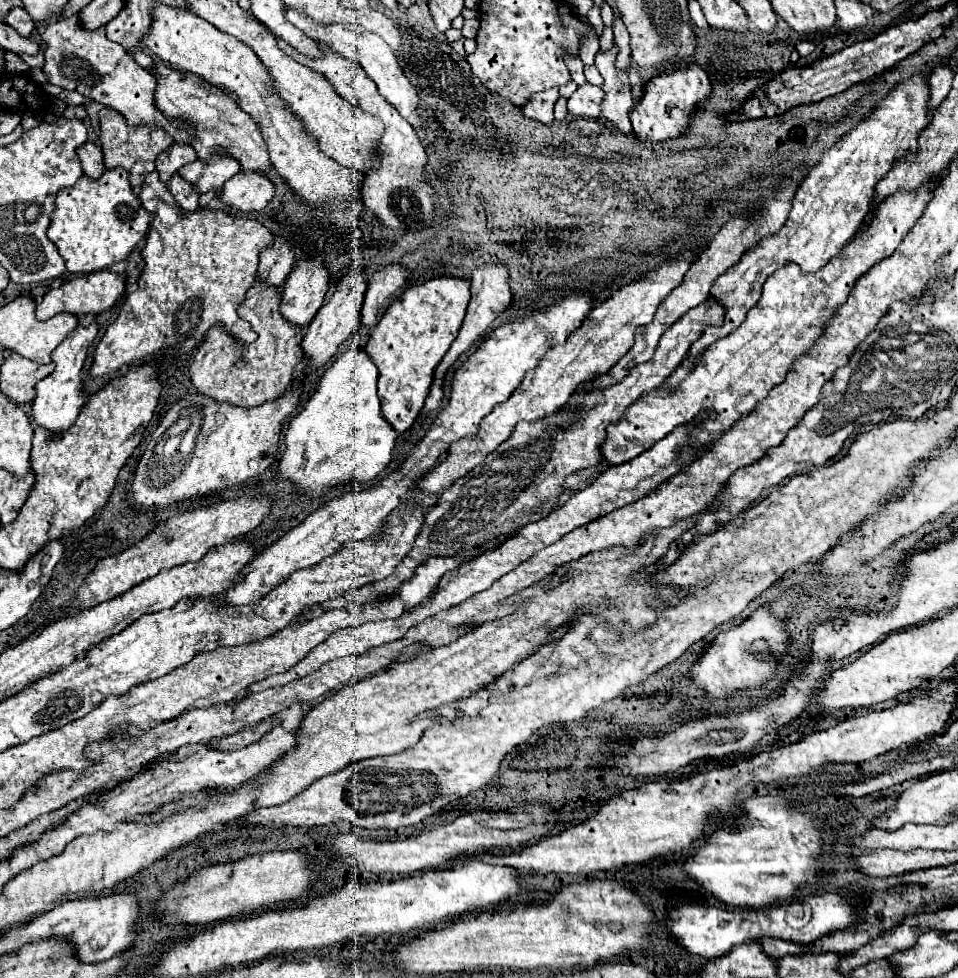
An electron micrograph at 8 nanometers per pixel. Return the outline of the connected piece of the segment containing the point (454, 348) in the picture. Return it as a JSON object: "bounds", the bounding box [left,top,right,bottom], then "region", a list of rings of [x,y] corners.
{"bounds":[395,262,511,450],"region":[[[489,262],[489,264],[483,264],[481,268],[475,268],[475,272],[473,272],[473,276],[471,276],[471,300],[469,300],[467,314],[465,314],[463,326],[461,326],[461,330],[459,330],[459,336],[457,336],[455,342],[451,344],[451,348],[445,352],[443,360],[439,362],[439,366],[437,366],[437,370],[435,370],[435,380],[433,380],[433,386],[431,386],[431,394],[427,396],[425,406],[423,406],[419,418],[415,420],[415,424],[411,426],[411,430],[407,430],[407,434],[403,434],[403,436],[397,438],[397,444],[395,444],[397,450],[403,450],[405,440],[411,438],[413,434],[417,434],[417,432],[423,428],[423,422],[425,422],[427,414],[433,412],[433,410],[437,410],[437,408],[441,406],[441,400],[443,400],[443,382],[445,382],[447,370],[457,362],[457,358],[459,358],[463,352],[467,352],[467,350],[481,338],[481,334],[485,334],[485,332],[491,328],[491,324],[497,320],[497,316],[511,304],[511,292],[509,292],[507,278],[509,278],[507,268],[505,268],[503,264],[497,264],[497,262]]]}

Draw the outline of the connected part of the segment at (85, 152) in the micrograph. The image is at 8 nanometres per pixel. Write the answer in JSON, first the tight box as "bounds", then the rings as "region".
{"bounds":[77,142,105,180],"region":[[[85,142],[85,146],[79,146],[79,148],[77,148],[77,156],[79,156],[79,160],[81,160],[83,174],[85,174],[87,178],[97,180],[97,178],[105,172],[101,148],[97,148],[95,144]]]}

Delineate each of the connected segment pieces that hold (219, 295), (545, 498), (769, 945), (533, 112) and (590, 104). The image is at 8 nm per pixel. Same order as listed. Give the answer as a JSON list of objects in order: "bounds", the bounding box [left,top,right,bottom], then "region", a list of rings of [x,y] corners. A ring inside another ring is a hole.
[{"bounds":[89,172,273,376],"region":[[[149,172],[149,174],[145,176],[145,182],[143,182],[143,186],[141,186],[141,196],[139,196],[139,198],[141,198],[141,204],[147,208],[147,212],[151,212],[151,214],[155,216],[153,222],[151,222],[151,230],[149,230],[149,234],[147,234],[147,244],[145,244],[145,248],[143,248],[145,270],[143,270],[143,274],[141,274],[141,278],[139,278],[139,282],[137,282],[139,288],[137,288],[135,292],[127,295],[119,312],[119,316],[117,316],[117,320],[107,328],[105,336],[103,336],[101,342],[97,344],[95,354],[93,354],[93,364],[91,364],[91,368],[89,368],[89,376],[105,376],[105,374],[117,372],[121,366],[143,364],[145,358],[155,358],[155,354],[161,352],[161,350],[167,352],[165,356],[177,356],[179,360],[183,360],[185,356],[191,356],[191,354],[193,354],[193,350],[207,338],[207,332],[209,332],[215,324],[221,324],[223,332],[227,332],[229,336],[233,336],[235,340],[239,340],[243,346],[249,346],[249,344],[257,338],[255,332],[251,330],[251,326],[247,326],[245,320],[241,320],[241,318],[237,316],[237,304],[241,304],[241,302],[245,300],[247,290],[255,284],[255,274],[257,274],[257,266],[259,266],[259,254],[261,254],[263,248],[269,248],[269,246],[273,244],[271,232],[269,232],[265,226],[261,226],[259,222],[255,222],[255,220],[235,218],[235,216],[229,216],[227,212],[205,212],[205,210],[197,210],[197,212],[189,212],[189,214],[187,214],[187,212],[183,212],[183,210],[173,202],[171,192],[169,192],[167,186],[165,186],[161,180],[157,180],[157,178],[159,178],[157,172]]]},{"bounds":[299,300,723,622],"region":[[[711,300],[697,308],[691,308],[671,328],[667,328],[667,332],[659,340],[655,356],[649,362],[635,366],[623,378],[623,382],[615,384],[613,388],[593,390],[583,396],[571,396],[567,408],[579,408],[579,416],[575,416],[575,420],[563,420],[563,410],[559,410],[547,420],[537,420],[537,424],[519,422],[507,444],[501,444],[495,452],[491,452],[491,456],[487,456],[483,464],[475,466],[467,476],[459,478],[425,514],[425,522],[413,544],[413,548],[421,550],[421,558],[405,556],[405,562],[395,570],[393,588],[389,588],[385,582],[365,584],[361,588],[345,592],[345,596],[307,608],[303,614],[299,614],[299,622],[309,622],[327,610],[345,608],[349,602],[365,604],[391,594],[391,590],[397,592],[405,580],[413,578],[415,568],[421,566],[427,558],[457,556],[463,550],[481,548],[483,544],[479,544],[479,534],[483,536],[483,542],[503,538],[529,522],[537,522],[541,516],[547,516],[551,510],[561,506],[563,500],[571,494],[563,486],[567,476],[577,474],[583,468],[599,466],[603,462],[607,426],[619,422],[627,408],[635,400],[639,400],[641,394],[651,392],[659,388],[659,384],[663,384],[663,380],[671,374],[671,368],[675,368],[675,364],[683,360],[683,352],[687,352],[691,340],[699,336],[699,328],[703,328],[707,320],[711,320],[711,324],[719,324],[719,320],[723,320],[723,308],[719,308],[719,304],[711,304]]]},{"bounds":[759,938,803,958],"region":[[[771,938],[759,940],[759,942],[763,942],[765,952],[767,952],[769,956],[773,956],[773,958],[781,958],[781,956],[785,956],[785,954],[795,954],[795,952],[801,952],[801,950],[803,950],[801,944],[787,944],[787,942],[781,942],[781,940],[775,940],[775,942],[773,942]]]},{"bounds":[523,88,559,126],"region":[[[553,88],[543,90],[535,96],[531,96],[531,100],[523,108],[523,114],[531,120],[537,120],[537,122],[549,126],[549,124],[553,124],[553,104],[557,102],[557,98],[559,98],[557,88],[555,90]]]},{"bounds":[567,84,603,116],"region":[[[585,84],[573,92],[567,100],[567,110],[571,116],[601,116],[603,90],[593,84]]]}]

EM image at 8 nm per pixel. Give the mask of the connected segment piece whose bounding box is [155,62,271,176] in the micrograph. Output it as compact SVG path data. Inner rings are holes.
M157 62L157 94L155 94L155 106L167 116L167 118L179 118L185 122L185 126L193 128L197 136L191 140L191 146L197 150L199 160L205 164L209 162L209 156L223 154L231 156L241 164L241 172L251 170L259 174L267 174L271 168L267 142L261 134L259 124L241 110L239 102L221 86L213 86L209 82L199 80L195 74L185 74L179 70L169 68L163 62Z

